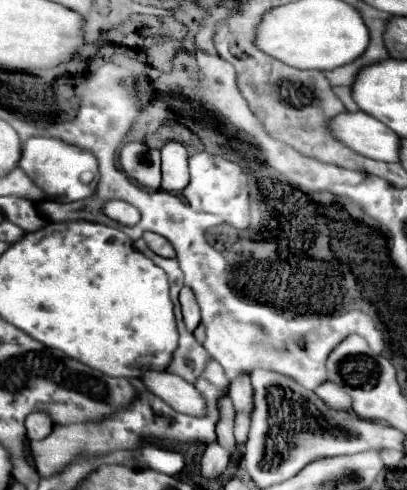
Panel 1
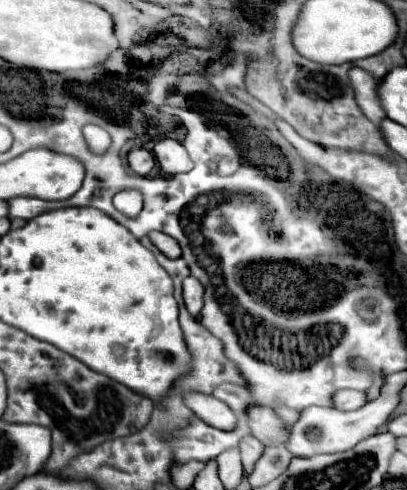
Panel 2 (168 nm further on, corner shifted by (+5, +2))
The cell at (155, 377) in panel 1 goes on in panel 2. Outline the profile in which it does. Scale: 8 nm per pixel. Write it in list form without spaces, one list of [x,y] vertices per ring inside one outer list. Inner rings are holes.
[[[191,392],[191,394],[185,394],[185,402],[203,422],[207,422],[213,428],[233,430],[237,426],[237,416],[233,414],[233,410],[225,402],[213,396]]]

